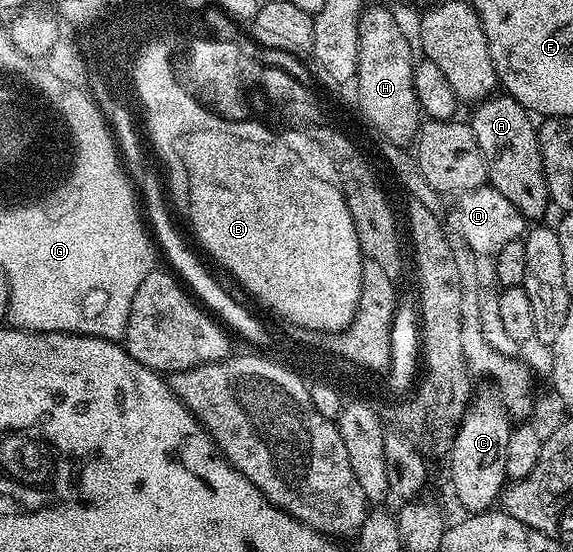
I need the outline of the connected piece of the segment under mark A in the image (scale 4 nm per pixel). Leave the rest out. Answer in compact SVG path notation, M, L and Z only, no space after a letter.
M505 92L495 93L473 107L474 115L468 125L480 144L480 152L486 161L486 177L489 185L512 200L527 220L542 220L552 203L548 192L548 180L544 172L542 149L538 143L538 126L529 110Z

